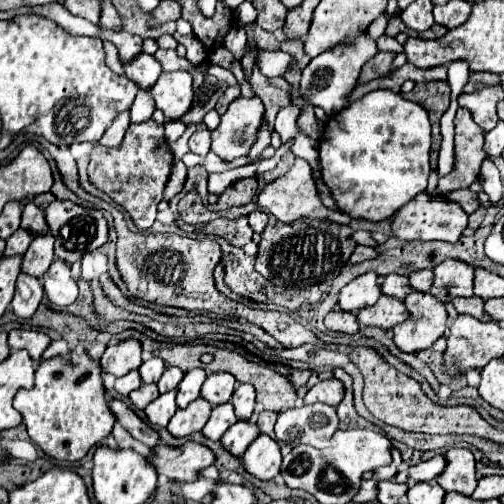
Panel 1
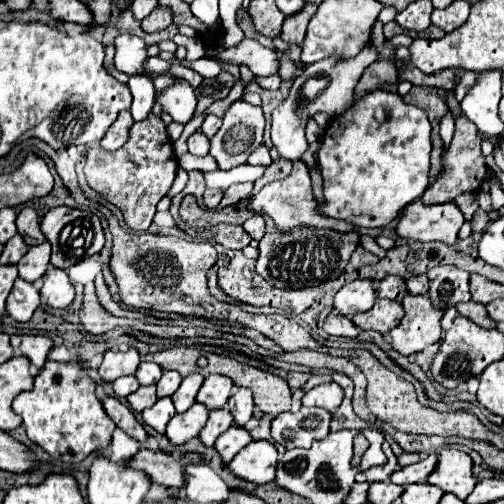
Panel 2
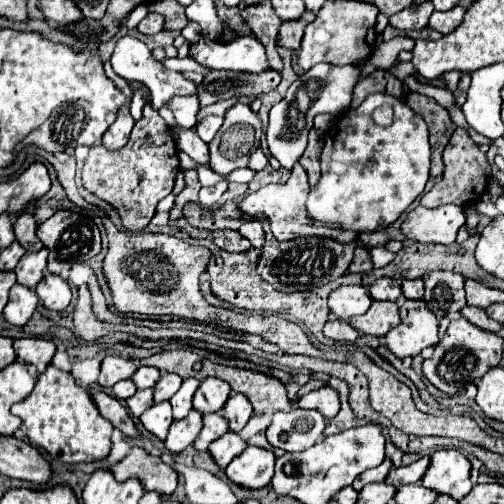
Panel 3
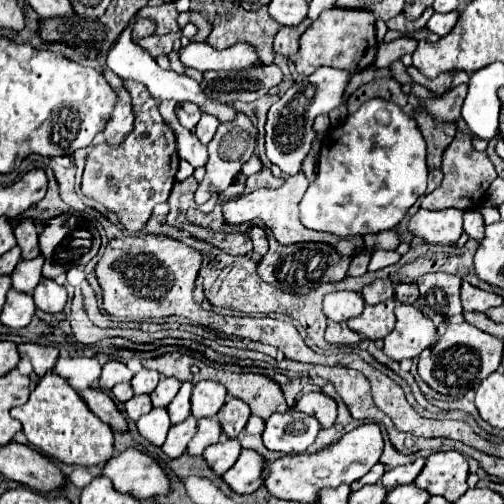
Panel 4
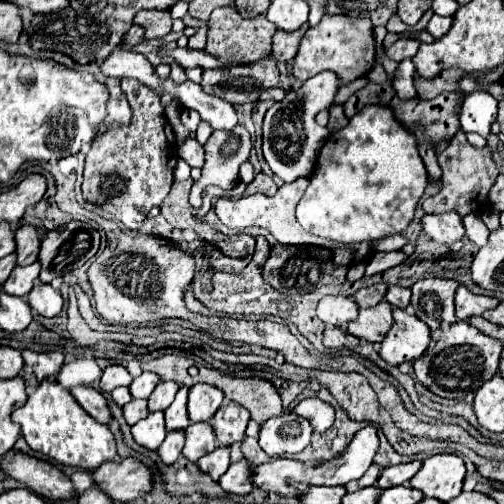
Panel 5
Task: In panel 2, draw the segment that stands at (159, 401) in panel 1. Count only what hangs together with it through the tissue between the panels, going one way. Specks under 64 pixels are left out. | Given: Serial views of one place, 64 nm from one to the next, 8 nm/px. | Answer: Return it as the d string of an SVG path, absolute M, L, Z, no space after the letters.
M160 398L152 408L146 408L142 412L142 420L144 424L148 424L150 428L154 428L156 432L164 434L166 432L166 424L170 422L170 418L176 414L174 404L170 398Z

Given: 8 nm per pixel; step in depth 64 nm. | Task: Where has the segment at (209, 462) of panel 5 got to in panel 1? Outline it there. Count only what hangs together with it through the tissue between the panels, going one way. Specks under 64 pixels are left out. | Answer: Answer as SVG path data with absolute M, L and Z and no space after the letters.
M236 422L234 426L230 426L224 436L220 438L220 444L232 454L232 456L240 456L244 452L244 448L248 448L248 444L252 440L256 440L258 436L258 426L250 424L250 422Z

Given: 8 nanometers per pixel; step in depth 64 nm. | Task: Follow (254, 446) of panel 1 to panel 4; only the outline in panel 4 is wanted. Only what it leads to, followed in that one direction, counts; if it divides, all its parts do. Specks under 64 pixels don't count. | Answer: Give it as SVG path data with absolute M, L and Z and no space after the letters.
M242 450L234 466L222 476L222 480L236 492L236 494L252 494L260 484L260 472L266 460L254 450Z

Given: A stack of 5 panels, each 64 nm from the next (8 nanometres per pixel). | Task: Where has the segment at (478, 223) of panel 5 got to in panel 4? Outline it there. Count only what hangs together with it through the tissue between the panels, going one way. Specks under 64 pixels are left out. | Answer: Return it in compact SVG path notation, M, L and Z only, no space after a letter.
M478 210L464 212L464 232L472 240L482 242L482 238L484 238L484 220L482 220L482 214Z

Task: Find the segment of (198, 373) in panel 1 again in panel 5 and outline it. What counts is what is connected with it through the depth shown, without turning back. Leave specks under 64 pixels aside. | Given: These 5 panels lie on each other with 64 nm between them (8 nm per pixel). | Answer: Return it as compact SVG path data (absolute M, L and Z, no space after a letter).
M180 388L174 402L164 412L166 430L184 430L184 428L188 428L188 424L190 424L188 412L184 412L186 400L188 400L188 388Z

